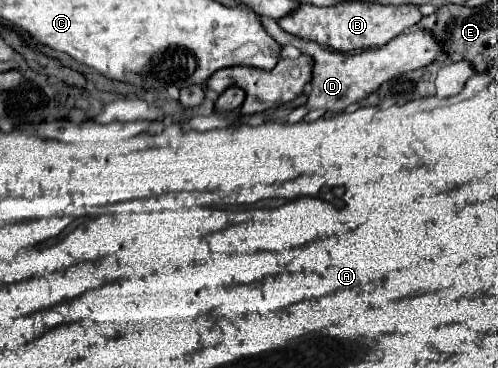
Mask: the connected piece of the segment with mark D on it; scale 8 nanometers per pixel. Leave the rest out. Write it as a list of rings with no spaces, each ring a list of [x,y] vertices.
[[[414,29],[410,33],[394,37],[390,43],[386,43],[380,49],[368,49],[358,55],[348,55],[348,53],[336,53],[336,51],[326,51],[314,41],[300,41],[300,51],[308,57],[312,57],[314,67],[312,67],[312,81],[310,81],[310,97],[306,107],[310,111],[314,109],[324,109],[326,113],[336,113],[344,111],[350,103],[356,103],[364,99],[366,95],[374,93],[382,83],[414,69],[422,69],[436,61],[438,55],[446,53],[442,51],[442,43],[438,39],[432,39],[430,31],[426,29]]]

